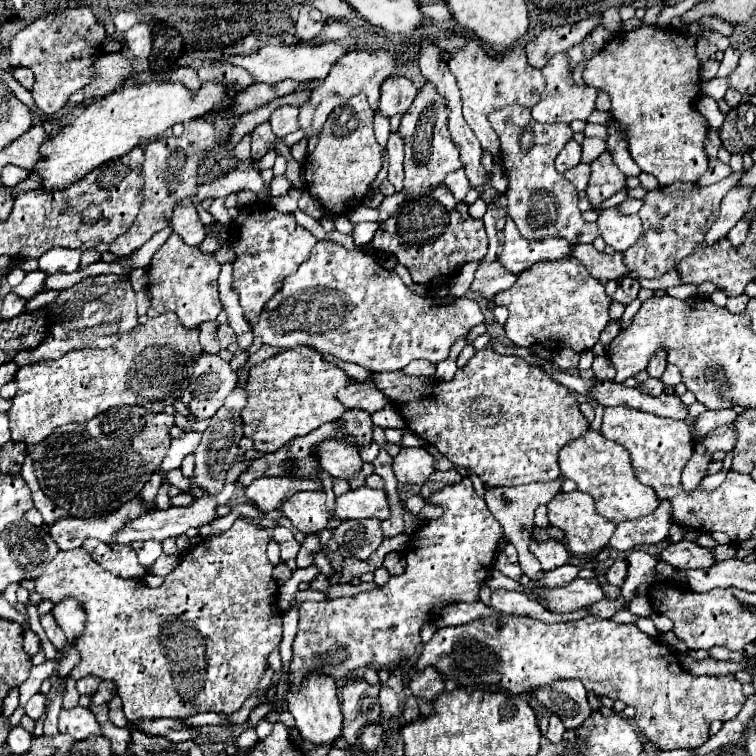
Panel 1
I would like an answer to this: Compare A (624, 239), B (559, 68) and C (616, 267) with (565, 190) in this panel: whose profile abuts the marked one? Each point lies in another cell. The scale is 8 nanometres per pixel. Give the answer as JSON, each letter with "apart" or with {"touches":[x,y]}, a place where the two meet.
{"A":{"touches":[598,228]},"B":{"touches":[547,122]},"C":{"touches":[583,243]}}

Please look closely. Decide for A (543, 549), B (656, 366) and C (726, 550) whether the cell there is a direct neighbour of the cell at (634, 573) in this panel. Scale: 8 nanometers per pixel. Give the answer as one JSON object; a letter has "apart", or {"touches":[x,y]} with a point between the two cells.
{"A":"apart","B":"apart","C":"apart"}

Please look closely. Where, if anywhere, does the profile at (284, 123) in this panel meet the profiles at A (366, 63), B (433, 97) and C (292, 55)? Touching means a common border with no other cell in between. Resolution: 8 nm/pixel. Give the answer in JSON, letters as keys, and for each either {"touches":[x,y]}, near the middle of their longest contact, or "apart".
{"A":{"touches":[298,118]},"B":"apart","C":"apart"}

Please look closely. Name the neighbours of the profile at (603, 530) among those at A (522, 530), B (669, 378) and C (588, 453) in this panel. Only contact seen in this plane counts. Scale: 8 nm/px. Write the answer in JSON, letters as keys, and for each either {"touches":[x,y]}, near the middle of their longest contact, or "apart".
{"A":{"touches":[552,497]},"B":"apart","C":{"touches":[594,506]}}

